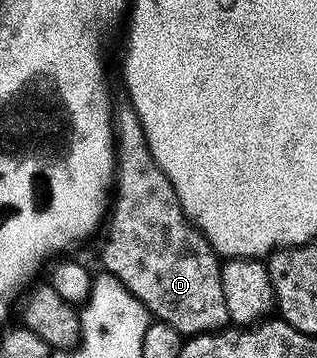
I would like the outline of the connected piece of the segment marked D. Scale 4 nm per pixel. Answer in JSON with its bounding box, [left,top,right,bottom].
[99,109,229,337]

